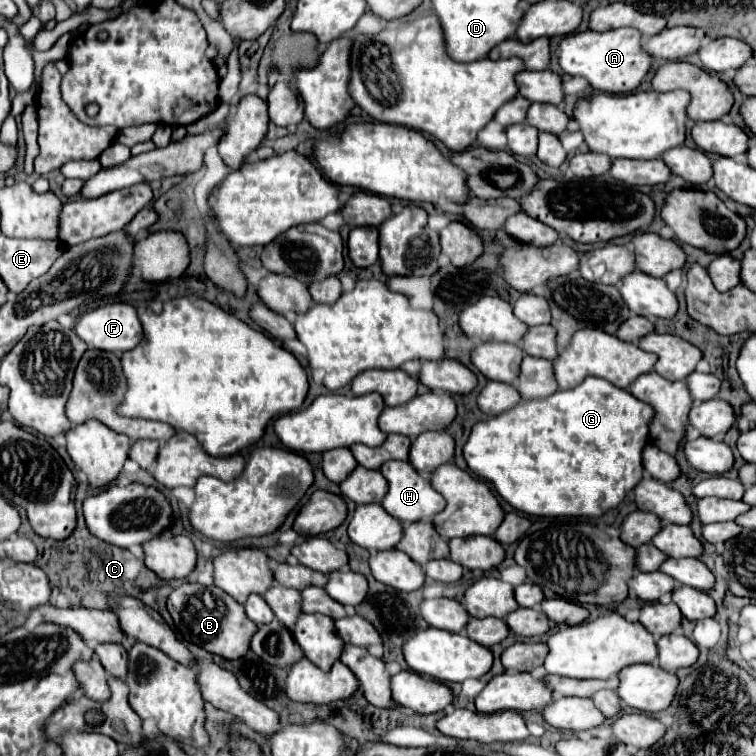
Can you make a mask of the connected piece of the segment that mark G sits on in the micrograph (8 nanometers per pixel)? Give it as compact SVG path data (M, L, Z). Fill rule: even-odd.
M587 377L581 385L577 385L575 389L567 389L567 391L557 391L545 399L533 399L533 401L523 401L517 407L491 417L487 421L479 421L471 435L469 441L463 447L463 457L469 465L469 469L479 475L481 479L487 479L495 491L509 503L513 505L517 511L523 511L527 515L535 515L535 517L601 517L603 513L617 509L619 503L625 499L625 495L643 479L643 463L641 463L641 453L645 449L645 445L649 443L649 425L653 419L655 411L653 407L649 407L647 403L641 403L639 399L635 399L629 391L615 387L609 381L603 381L599 377Z

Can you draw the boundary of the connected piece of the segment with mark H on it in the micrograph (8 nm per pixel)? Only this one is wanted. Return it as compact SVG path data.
M389 461L383 463L383 467L379 469L383 473L383 477L389 483L389 493L383 499L383 509L393 515L395 519L403 521L403 523L413 523L413 521L425 521L425 519L433 519L437 513L441 513L445 509L445 499L443 495L439 495L431 481L421 477L411 463L407 461Z

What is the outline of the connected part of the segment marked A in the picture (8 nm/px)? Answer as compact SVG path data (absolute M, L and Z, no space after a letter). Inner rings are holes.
M633 27L613 29L605 33L583 31L567 35L559 45L559 65L569 75L585 77L595 91L631 93L635 91L651 69L651 55L641 45L641 33Z

